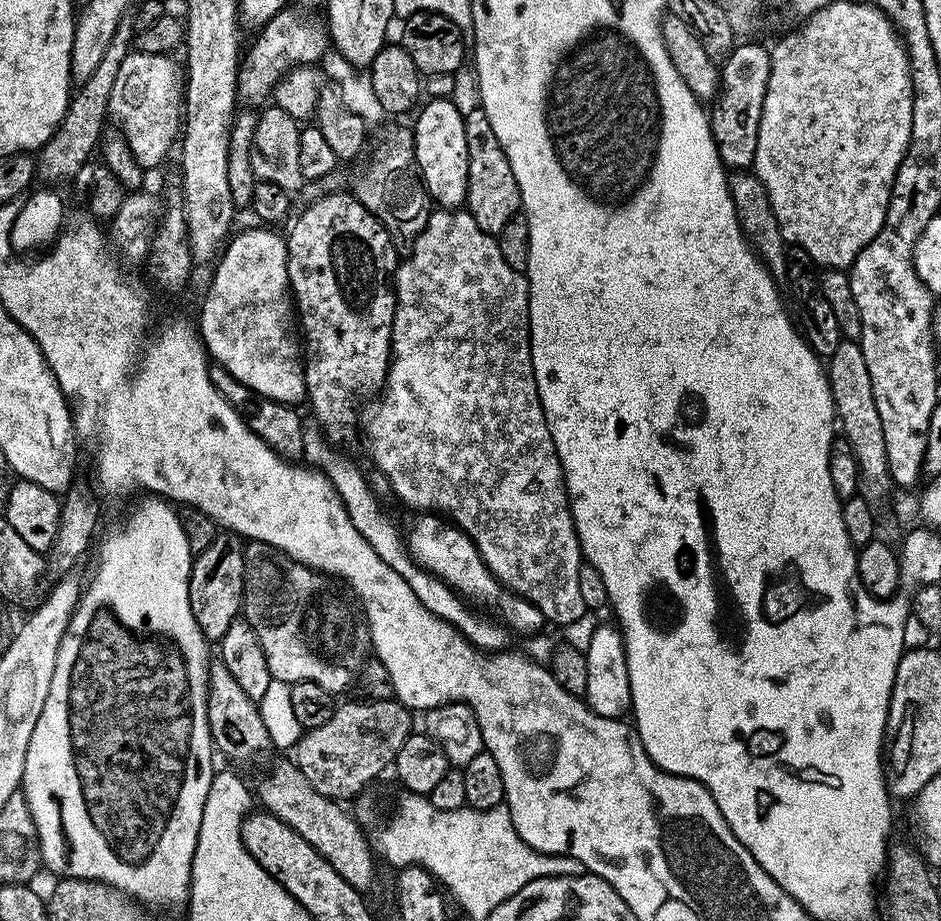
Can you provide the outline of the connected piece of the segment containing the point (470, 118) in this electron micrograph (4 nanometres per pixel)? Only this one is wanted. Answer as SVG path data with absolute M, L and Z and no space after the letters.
M483 108L464 116L466 126L466 154L468 155L468 189L464 204L466 210L478 222L478 226L486 234L494 237L522 212L518 182L514 182L514 170L510 170L510 162L502 150L502 142L494 135L490 126L490 118L486 118Z

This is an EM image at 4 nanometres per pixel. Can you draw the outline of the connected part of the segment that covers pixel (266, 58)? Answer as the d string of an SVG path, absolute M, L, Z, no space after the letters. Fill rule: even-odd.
M287 6L259 29L248 52L243 55L238 74L238 97L241 103L263 105L271 97L277 82L293 66L312 66L330 48L330 39L323 25L316 25Z

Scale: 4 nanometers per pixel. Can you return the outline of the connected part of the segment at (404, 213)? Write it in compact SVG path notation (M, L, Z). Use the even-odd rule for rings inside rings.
M388 122L381 130L380 136L384 144L376 148L368 169L356 180L354 195L378 222L390 234L392 245L397 253L407 254L412 251L412 244L422 234L429 216L434 208L430 203L428 191L424 188L424 181L420 178L420 169L416 166L416 150L414 147L414 132L404 122ZM429 204L429 205L428 205Z

